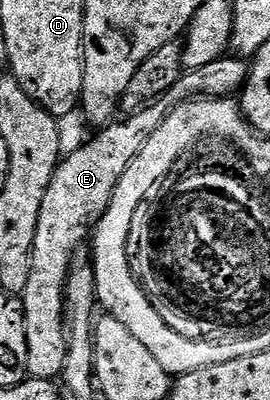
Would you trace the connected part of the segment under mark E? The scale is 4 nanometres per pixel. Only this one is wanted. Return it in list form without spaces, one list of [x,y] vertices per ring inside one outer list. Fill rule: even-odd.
[[[224,54],[206,66],[184,71],[173,86],[153,106],[145,106],[137,114],[100,127],[95,137],[88,139],[79,148],[68,151],[62,157],[53,174],[53,182],[49,182],[49,190],[45,190],[45,198],[41,202],[41,218],[37,218],[37,238],[33,238],[33,267],[29,270],[29,283],[22,294],[23,313],[25,314],[25,338],[29,346],[29,362],[27,375],[33,380],[50,380],[62,377],[65,358],[67,357],[67,318],[63,295],[67,289],[67,275],[76,263],[75,251],[88,243],[93,229],[105,214],[109,202],[113,198],[113,190],[117,190],[117,182],[121,182],[121,174],[129,170],[129,162],[141,154],[145,142],[153,138],[153,134],[163,125],[163,119],[174,112],[181,104],[199,97],[231,98],[242,89],[247,82],[249,64],[246,59],[234,54]]]

